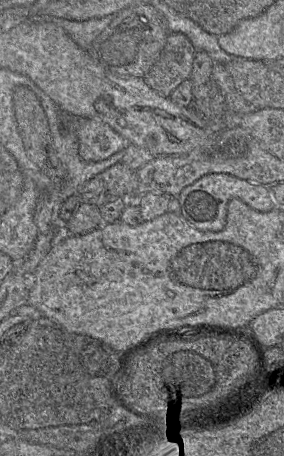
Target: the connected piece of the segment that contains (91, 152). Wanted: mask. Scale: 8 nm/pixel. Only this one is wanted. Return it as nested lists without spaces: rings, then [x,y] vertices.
[[[78,119],[78,152],[88,162],[98,162],[125,150],[129,143],[108,124],[99,119]]]

